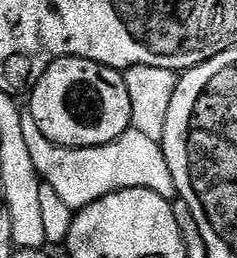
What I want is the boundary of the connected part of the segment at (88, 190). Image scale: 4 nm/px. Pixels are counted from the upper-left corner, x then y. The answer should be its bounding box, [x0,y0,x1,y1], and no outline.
[21,108,177,212]

